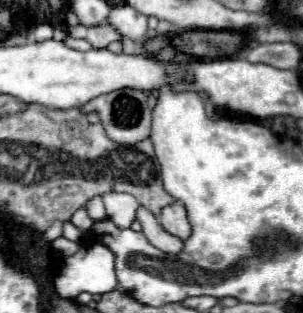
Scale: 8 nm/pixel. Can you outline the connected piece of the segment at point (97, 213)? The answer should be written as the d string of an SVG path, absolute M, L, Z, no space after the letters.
M92 197L88 199L86 203L86 213L92 221L102 221L106 217L106 211L104 211L104 203L102 203L102 197Z

